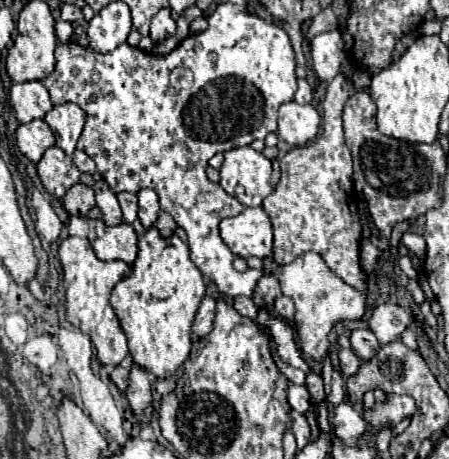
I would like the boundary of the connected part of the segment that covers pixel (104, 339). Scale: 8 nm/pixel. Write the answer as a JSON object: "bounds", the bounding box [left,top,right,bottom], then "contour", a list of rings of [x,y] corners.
{"bounds":[58,236,130,366],"contour":[[[68,236],[58,248],[58,256],[64,270],[66,320],[90,336],[100,364],[118,366],[128,356],[128,346],[120,322],[110,306],[110,292],[120,280],[130,276],[130,266],[122,260],[114,260],[114,262],[100,260],[94,254],[90,240],[78,236]]]}

